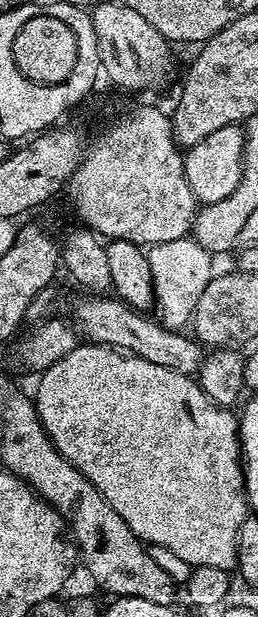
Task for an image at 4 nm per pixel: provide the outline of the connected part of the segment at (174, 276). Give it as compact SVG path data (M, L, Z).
M190 236L180 240L157 242L156 245L149 247L148 257L154 285L153 309L158 310L157 321L168 330L182 330L189 327L196 304L200 296L204 296L204 288L208 288L210 279L215 273L215 259Z

